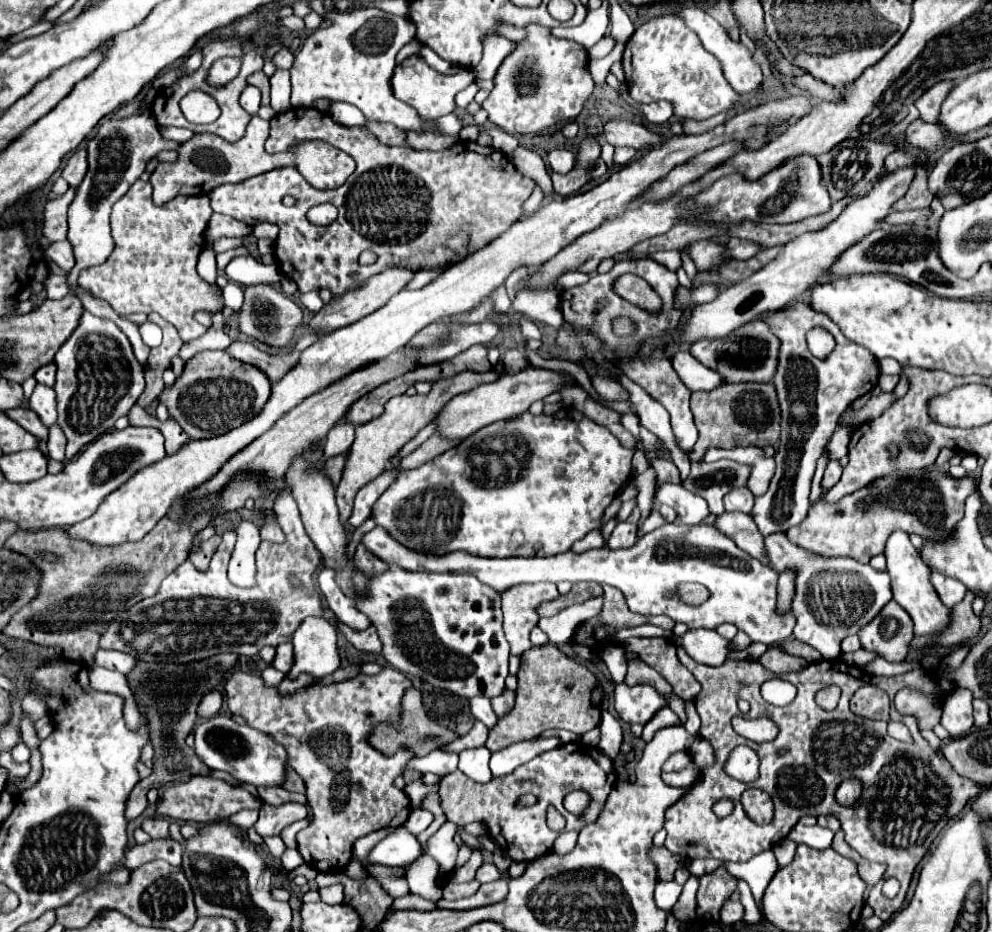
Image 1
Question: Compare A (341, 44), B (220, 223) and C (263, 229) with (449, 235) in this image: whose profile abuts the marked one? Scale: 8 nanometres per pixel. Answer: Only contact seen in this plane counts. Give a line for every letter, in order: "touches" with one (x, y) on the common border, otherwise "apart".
A: touches (301, 107)
B: touches (234, 218)
C: touches (273, 224)

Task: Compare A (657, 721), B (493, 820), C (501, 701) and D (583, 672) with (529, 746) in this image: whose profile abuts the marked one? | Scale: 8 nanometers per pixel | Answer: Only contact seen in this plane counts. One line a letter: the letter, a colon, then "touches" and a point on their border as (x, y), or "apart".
A: apart
B: touches (527, 762)
C: apart
D: touches (516, 742)

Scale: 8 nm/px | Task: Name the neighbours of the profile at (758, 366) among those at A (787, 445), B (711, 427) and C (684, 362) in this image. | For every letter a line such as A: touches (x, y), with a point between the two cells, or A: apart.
A: touches (779, 347)
B: touches (748, 381)
C: touches (707, 366)

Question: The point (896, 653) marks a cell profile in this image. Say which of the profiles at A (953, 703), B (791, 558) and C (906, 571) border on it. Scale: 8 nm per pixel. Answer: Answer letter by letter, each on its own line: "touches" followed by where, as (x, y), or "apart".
A: apart
B: touches (874, 618)
C: touches (907, 614)

